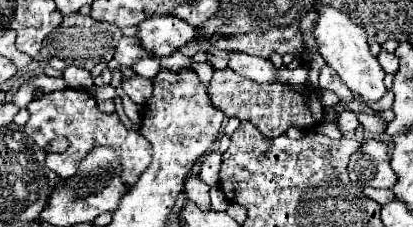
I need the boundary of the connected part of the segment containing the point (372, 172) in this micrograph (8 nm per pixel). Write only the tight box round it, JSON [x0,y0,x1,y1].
[348,138,396,188]

